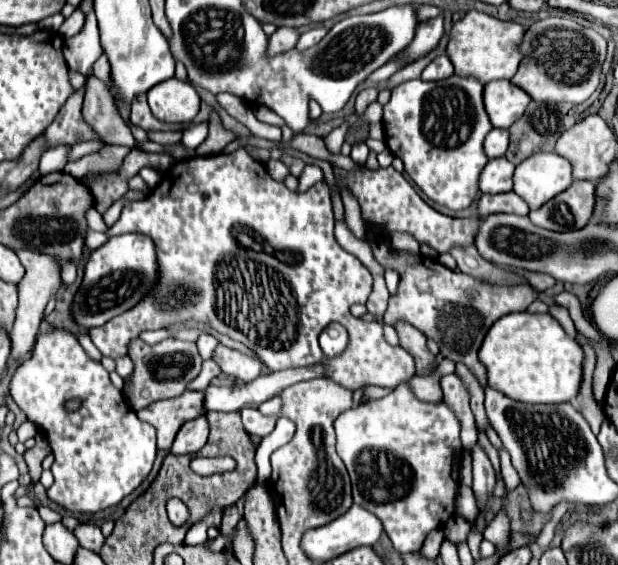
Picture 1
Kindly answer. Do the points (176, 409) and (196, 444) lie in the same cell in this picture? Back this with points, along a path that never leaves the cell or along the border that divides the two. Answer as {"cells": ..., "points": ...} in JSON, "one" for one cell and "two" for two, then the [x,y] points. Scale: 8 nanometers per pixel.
{"cells":"two","points":[[170,452],[180,427],[186,421],[191,421],[204,414]]}

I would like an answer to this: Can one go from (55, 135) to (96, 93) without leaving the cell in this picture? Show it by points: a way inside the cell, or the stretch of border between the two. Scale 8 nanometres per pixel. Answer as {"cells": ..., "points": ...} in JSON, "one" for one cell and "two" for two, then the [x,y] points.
{"cells":"two","points":[[85,90],[82,115],[84,121],[87,122],[88,125],[91,125],[92,129],[95,130],[97,134],[99,134],[99,140]]}

